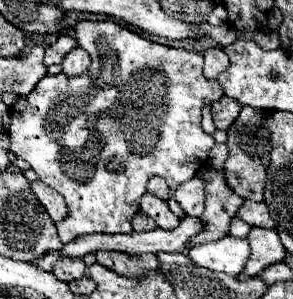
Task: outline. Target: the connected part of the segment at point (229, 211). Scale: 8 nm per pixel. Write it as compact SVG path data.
M207 166L205 170L201 170L201 176L205 180L205 212L201 216L203 228L187 242L187 248L227 236L231 220L237 216L237 210L245 202L241 196L231 192L231 188L227 188L219 170Z

